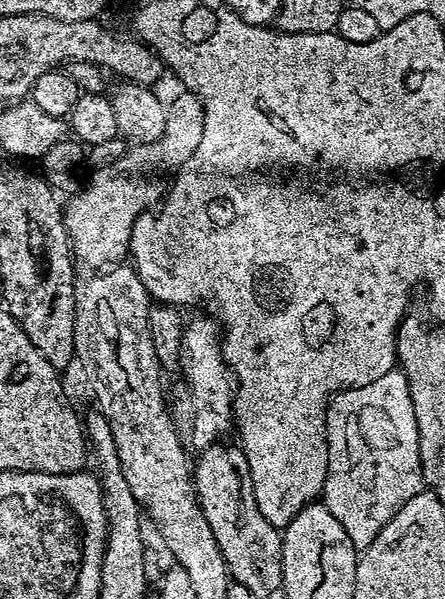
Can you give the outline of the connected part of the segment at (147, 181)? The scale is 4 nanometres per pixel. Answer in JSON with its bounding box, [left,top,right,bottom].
[64,92,205,268]

